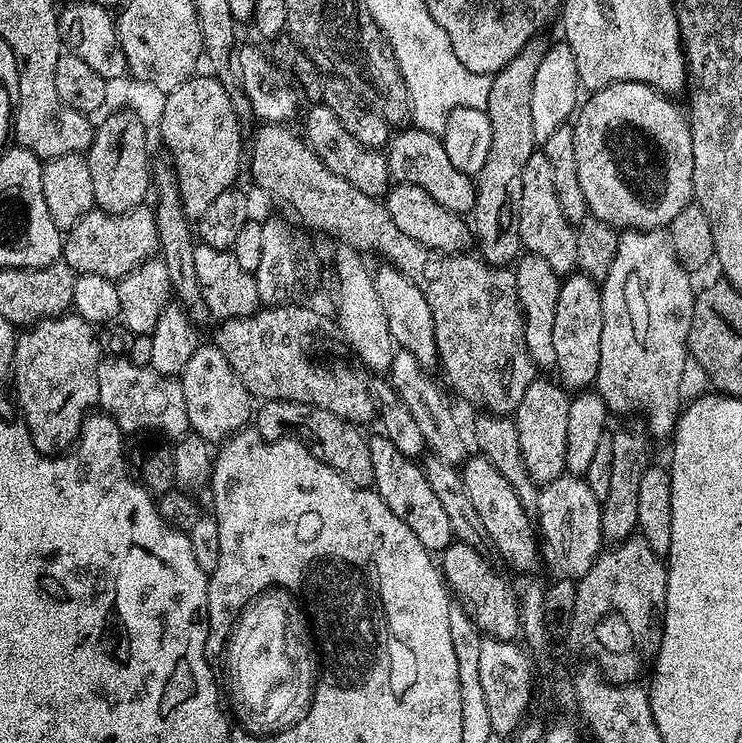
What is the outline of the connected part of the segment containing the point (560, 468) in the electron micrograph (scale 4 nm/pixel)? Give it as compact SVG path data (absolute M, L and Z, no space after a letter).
M532 379L514 413L522 462L530 478L540 486L554 482L554 478L566 472L566 429L570 419L570 396L555 379L552 380Z

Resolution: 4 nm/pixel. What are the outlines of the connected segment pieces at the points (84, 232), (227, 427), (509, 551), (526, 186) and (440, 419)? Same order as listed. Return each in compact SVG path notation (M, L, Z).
M141 206L121 216L108 215L96 208L69 229L62 244L62 260L77 274L102 275L119 282L151 259L159 245L156 215L151 207Z
M215 343L197 346L178 379L182 394L186 394L188 426L195 435L209 442L223 442L249 427L254 416L254 397L242 386L242 378L234 374L234 366L226 362L226 354Z
M476 454L476 457L467 459L462 466L462 475L467 495L482 520L490 544L492 542L493 546L500 551L501 558L509 560L518 571L534 571L539 566L540 560L542 564L542 544L538 539L538 528L529 509L524 508L519 501L519 496L510 482L483 454Z
M542 150L530 154L522 170L522 206L518 210L518 230L520 243L531 255L543 258L557 276L563 278L577 271L578 242L576 229L566 222L562 206L558 206L558 194L554 190L554 174L550 170L550 161Z
M403 350L397 351L388 371L388 380L401 403L407 406L426 439L429 451L439 459L451 464L463 463L468 456L465 433L459 428L452 415L452 405L436 380L428 378L429 373L412 356Z

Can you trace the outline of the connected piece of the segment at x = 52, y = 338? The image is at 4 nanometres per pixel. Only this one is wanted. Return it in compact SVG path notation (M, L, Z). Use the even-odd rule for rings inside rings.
M65 314L42 320L19 333L12 363L16 376L15 403L34 446L44 456L67 453L79 441L85 421L99 405L98 366L102 359L102 340L96 337L96 332L93 324L79 315Z

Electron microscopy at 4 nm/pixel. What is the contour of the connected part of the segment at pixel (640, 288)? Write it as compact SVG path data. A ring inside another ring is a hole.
M649 228L620 232L614 266L610 266L610 274L602 282L602 346L594 388L606 402L609 413L644 416L647 431L653 437L671 437L682 411L680 383L684 380L684 367L690 364L688 335L696 301L692 280L678 262L667 231Z

